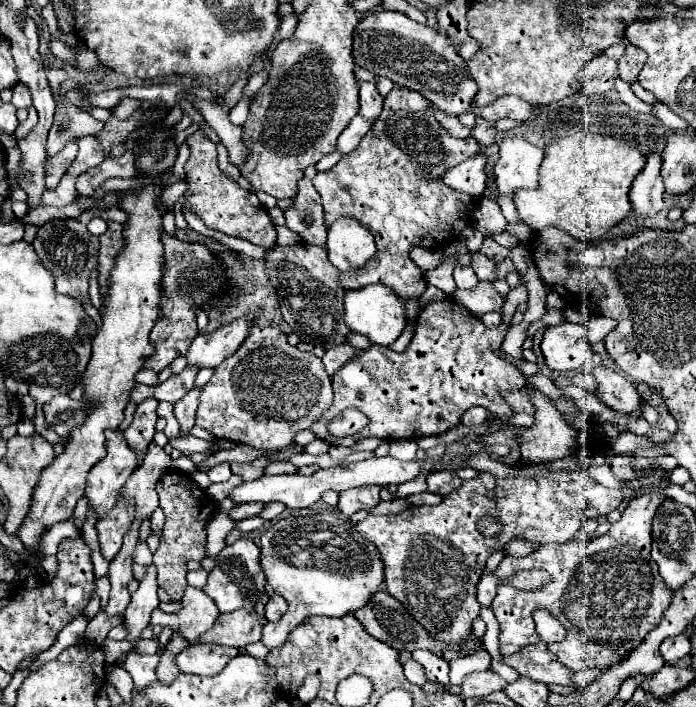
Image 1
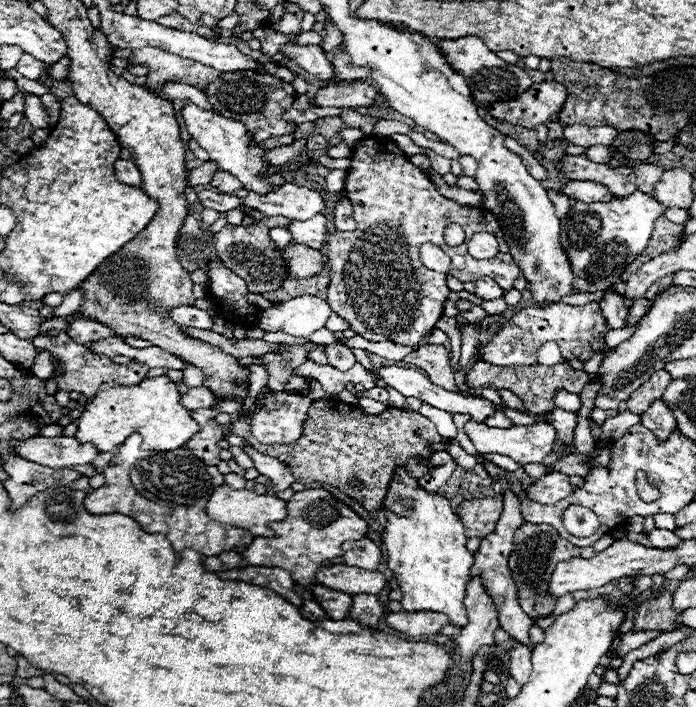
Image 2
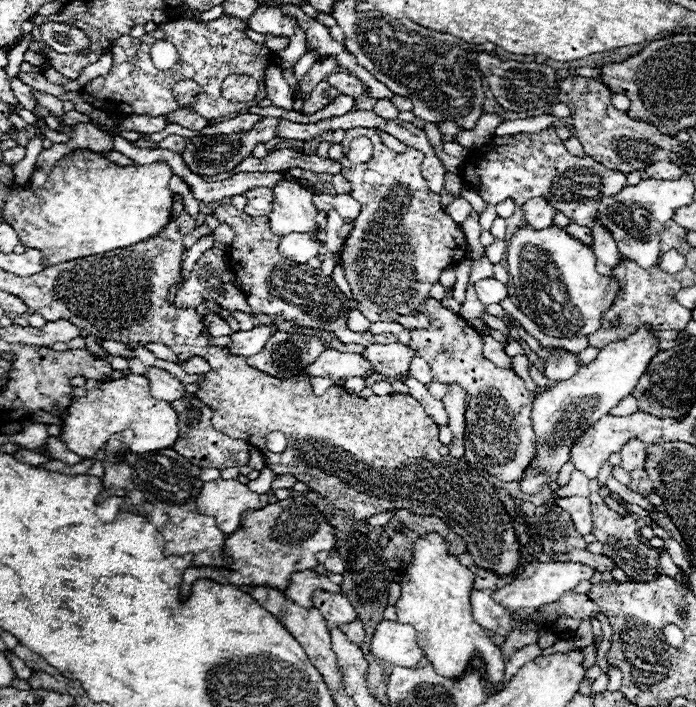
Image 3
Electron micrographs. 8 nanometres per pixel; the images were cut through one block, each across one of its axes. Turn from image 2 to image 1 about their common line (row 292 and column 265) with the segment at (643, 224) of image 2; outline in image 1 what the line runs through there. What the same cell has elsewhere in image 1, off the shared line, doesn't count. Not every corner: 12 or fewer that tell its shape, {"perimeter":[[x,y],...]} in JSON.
{"perimeter":[[244,538],[216,556],[202,590],[220,612],[254,608],[266,580]]}

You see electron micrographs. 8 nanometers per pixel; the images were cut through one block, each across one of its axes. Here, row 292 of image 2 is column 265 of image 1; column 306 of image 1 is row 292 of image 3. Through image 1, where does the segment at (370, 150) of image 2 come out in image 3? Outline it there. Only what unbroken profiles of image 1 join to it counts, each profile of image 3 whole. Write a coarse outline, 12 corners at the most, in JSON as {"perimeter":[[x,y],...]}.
{"perimeter":[[374,154],[340,174],[362,204],[342,260],[370,322],[424,302],[466,258],[460,226],[424,188],[424,154]]}

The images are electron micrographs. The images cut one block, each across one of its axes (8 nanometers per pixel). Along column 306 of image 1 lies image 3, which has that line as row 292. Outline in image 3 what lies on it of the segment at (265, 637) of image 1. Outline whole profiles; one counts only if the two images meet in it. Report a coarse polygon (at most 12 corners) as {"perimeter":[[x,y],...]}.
{"perimeter":[[558,226],[514,232],[506,262],[546,336],[600,330],[618,282]]}

